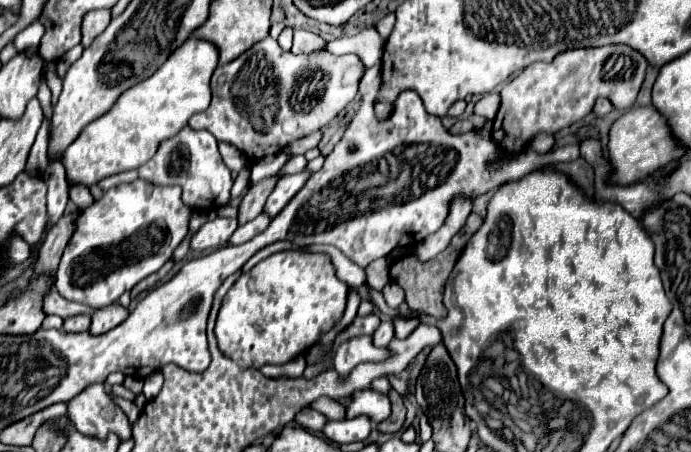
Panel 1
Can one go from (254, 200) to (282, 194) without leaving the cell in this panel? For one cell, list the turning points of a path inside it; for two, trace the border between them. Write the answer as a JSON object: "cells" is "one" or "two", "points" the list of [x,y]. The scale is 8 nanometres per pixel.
{"cells":"two","points":[[262,213],[266,200],[274,191],[277,181],[280,180],[281,176]]}

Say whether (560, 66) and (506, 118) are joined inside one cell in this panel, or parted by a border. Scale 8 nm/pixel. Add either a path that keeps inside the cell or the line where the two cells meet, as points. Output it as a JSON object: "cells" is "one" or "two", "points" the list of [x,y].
{"cells":"one","points":[[546,83]]}

